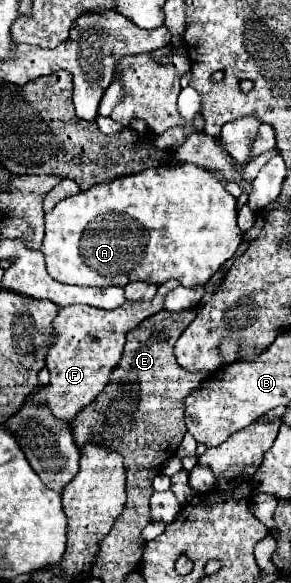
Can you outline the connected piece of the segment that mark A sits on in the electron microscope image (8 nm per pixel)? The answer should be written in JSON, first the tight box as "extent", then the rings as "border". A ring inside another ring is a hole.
{"extent":[41,163,243,287],"border":[[[183,163],[151,167],[137,175],[97,183],[87,191],[59,201],[51,213],[45,213],[41,253],[45,255],[49,275],[61,283],[125,287],[131,281],[161,285],[169,279],[177,279],[181,285],[191,287],[207,283],[213,273],[233,257],[241,241],[243,231],[237,227],[235,197],[227,193],[223,183],[207,169]]]}

